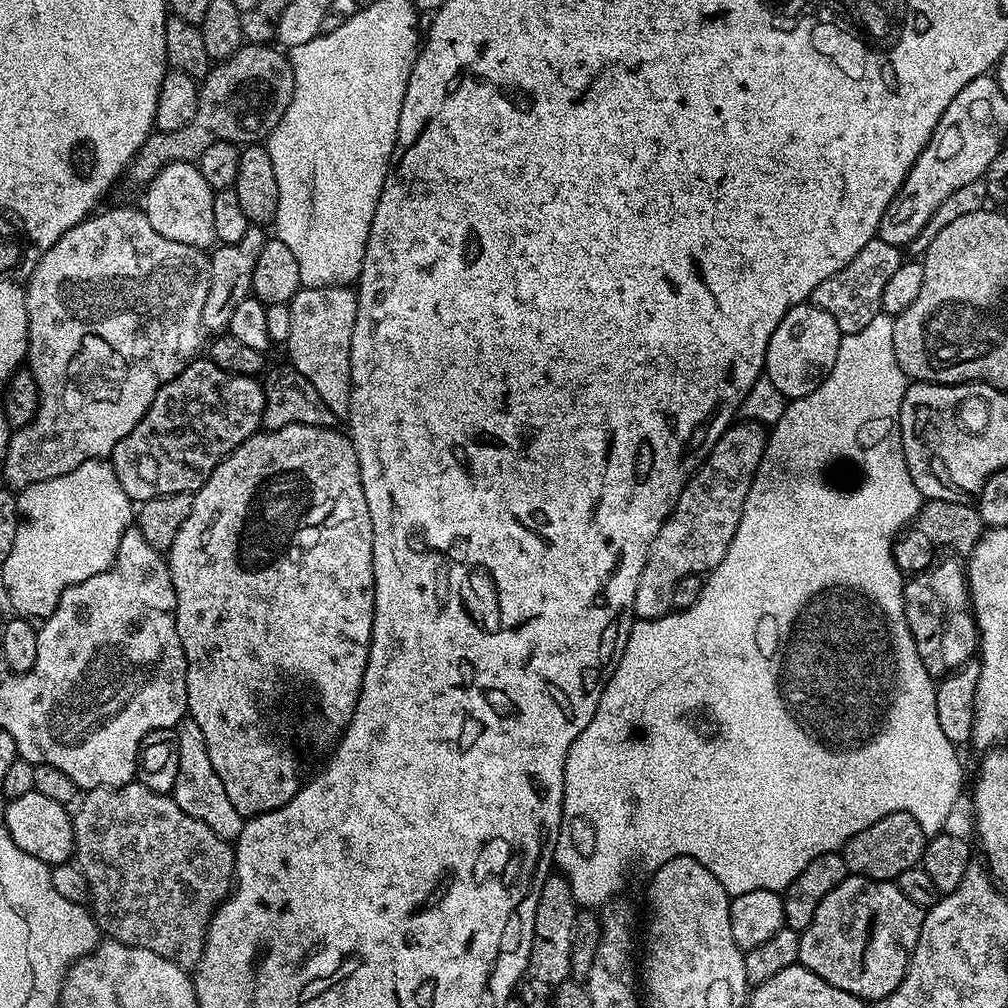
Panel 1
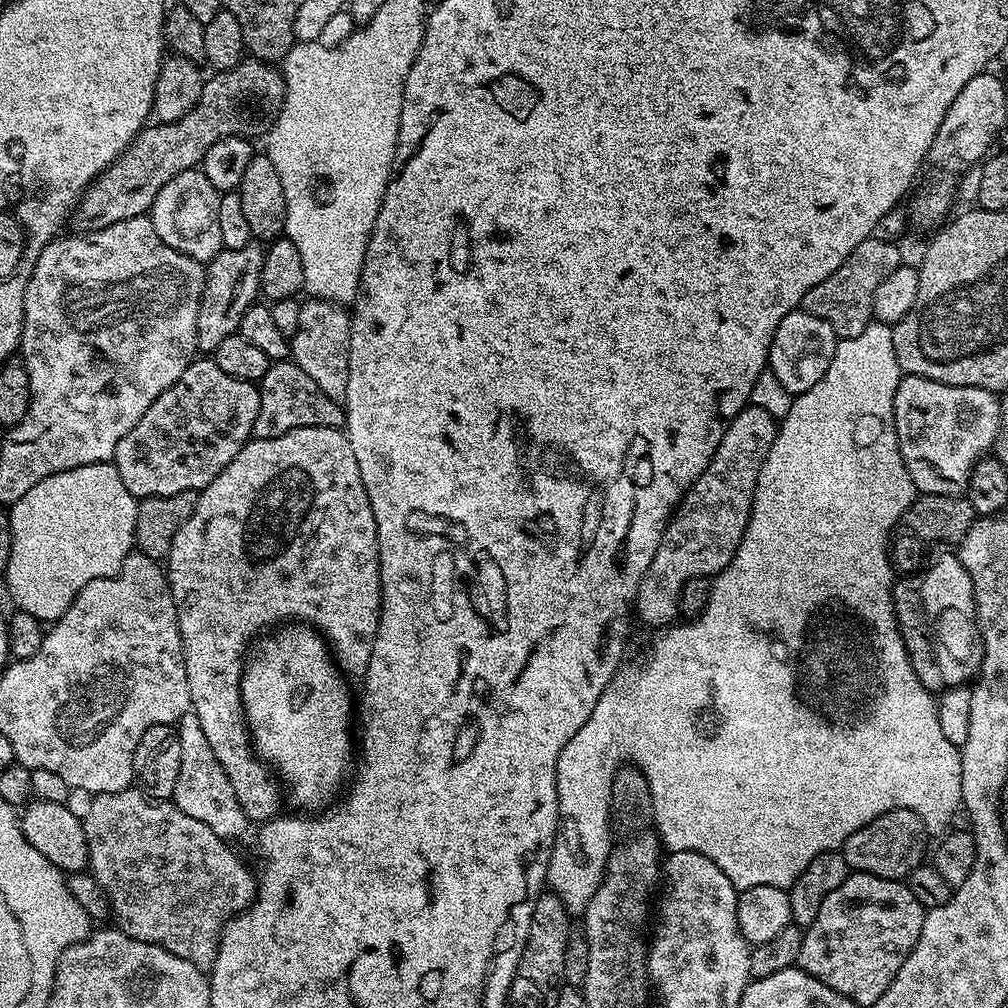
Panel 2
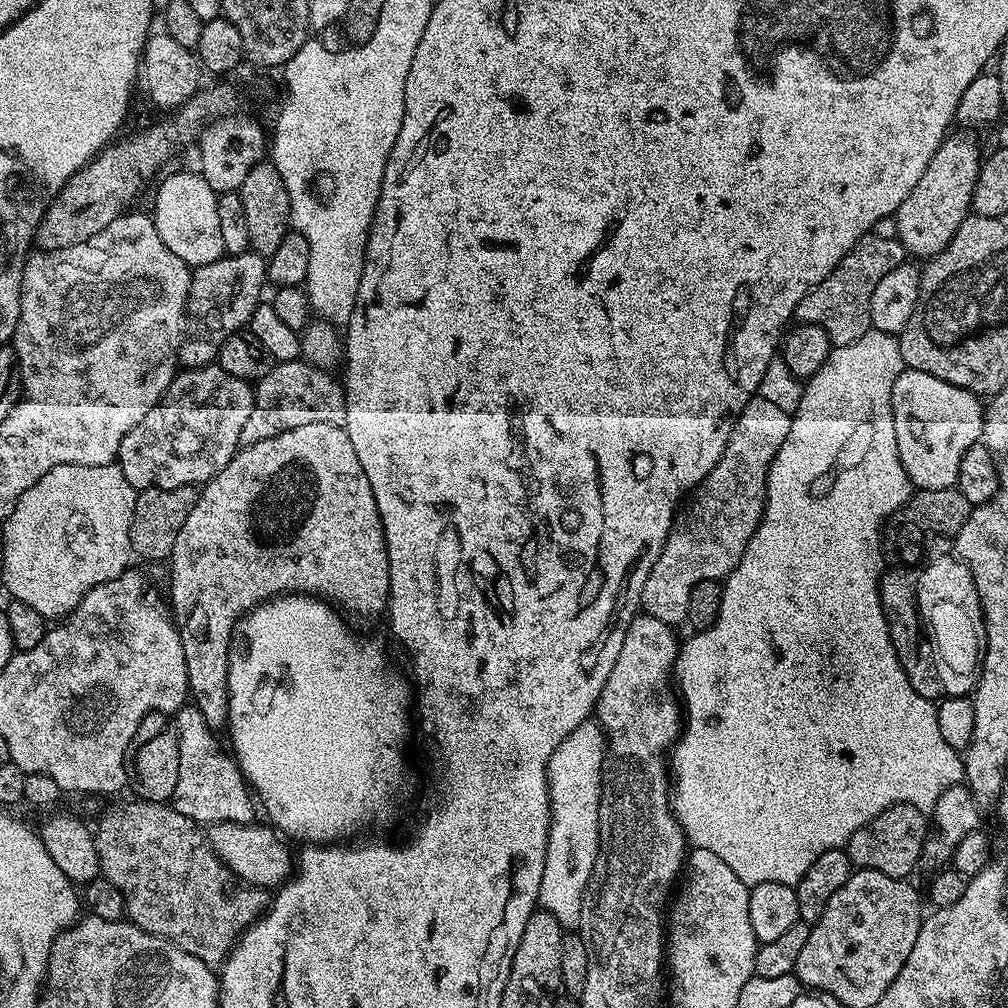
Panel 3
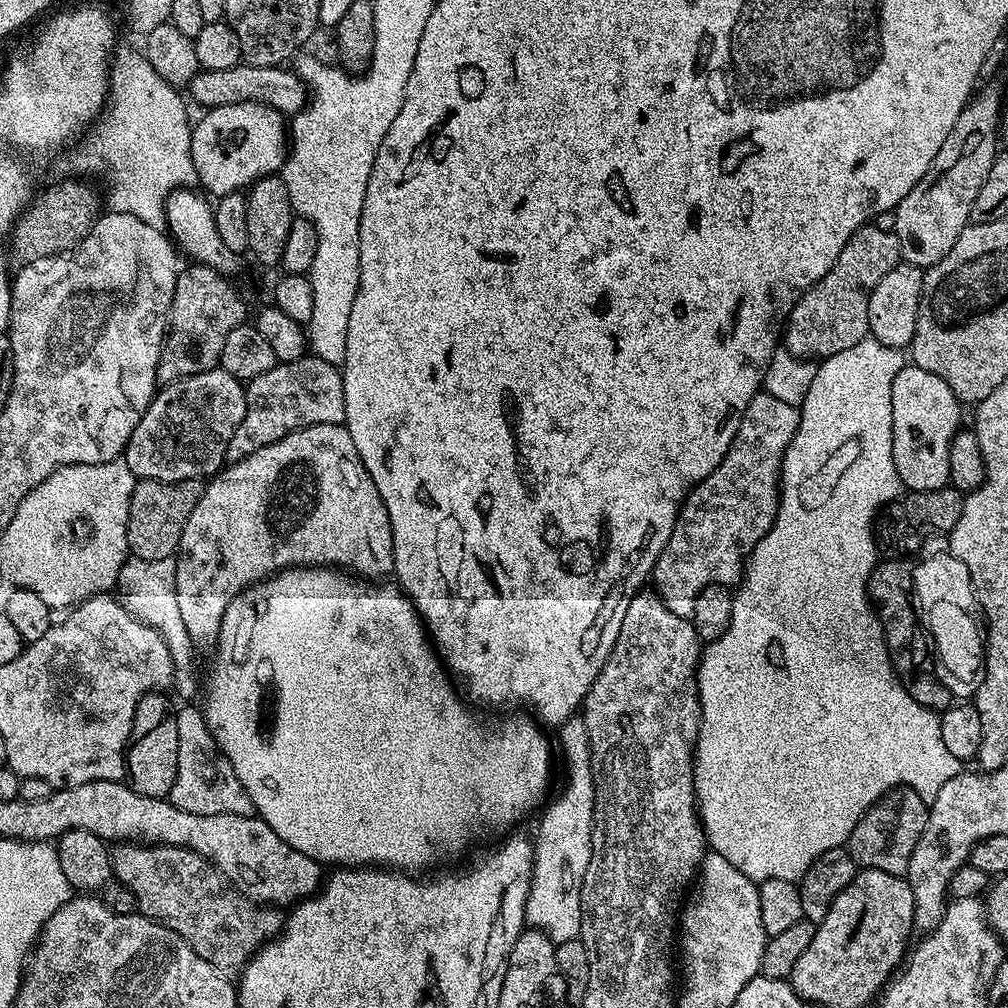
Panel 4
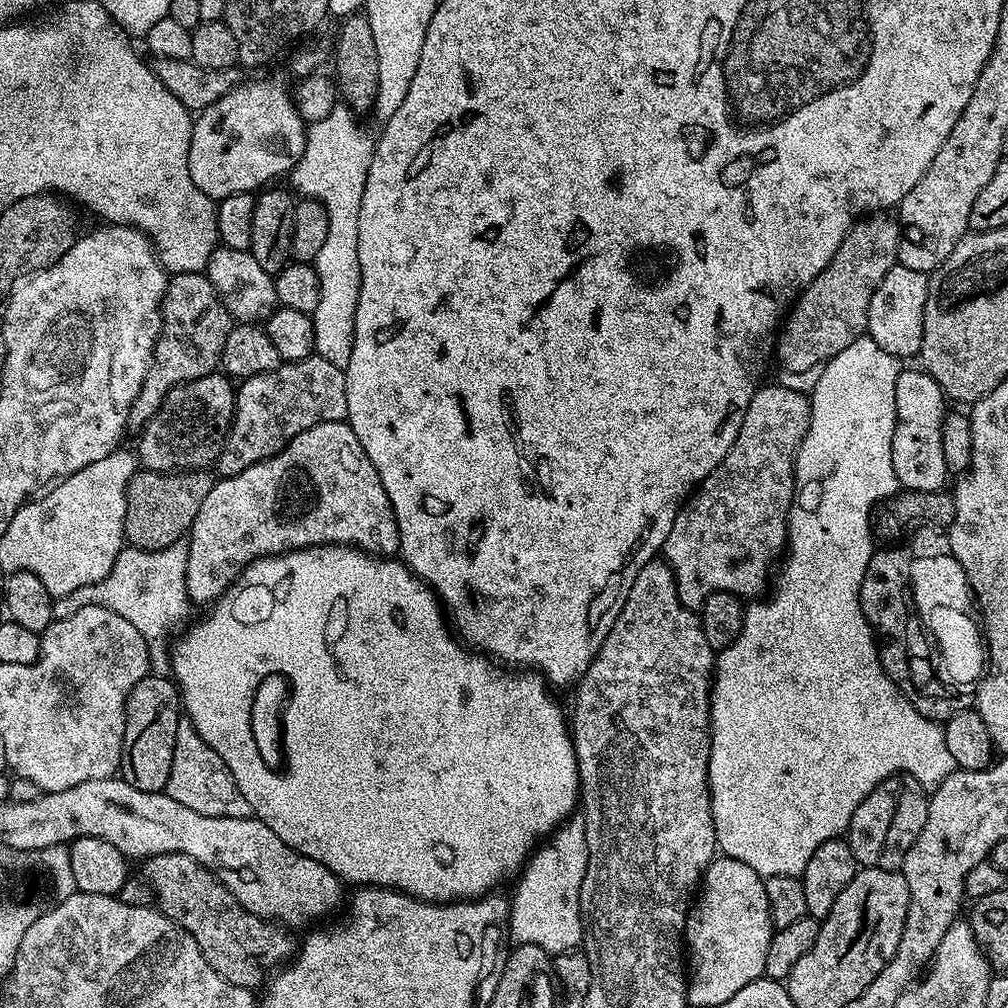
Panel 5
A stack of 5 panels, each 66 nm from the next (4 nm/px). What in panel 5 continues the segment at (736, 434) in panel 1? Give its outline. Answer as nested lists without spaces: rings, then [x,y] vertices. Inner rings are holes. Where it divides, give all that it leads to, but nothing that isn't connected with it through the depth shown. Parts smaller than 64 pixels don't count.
[[[779,382],[767,384],[757,388],[754,398],[750,398],[738,438],[734,438],[726,458],[701,484],[697,484],[696,491],[676,511],[674,526],[670,526],[662,556],[672,568],[678,598],[687,608],[699,609],[704,600],[715,592],[732,592],[741,598],[759,597],[769,587],[774,565],[785,551],[788,515],[794,491],[796,452],[802,438],[806,438],[812,405],[803,392],[784,388]]]

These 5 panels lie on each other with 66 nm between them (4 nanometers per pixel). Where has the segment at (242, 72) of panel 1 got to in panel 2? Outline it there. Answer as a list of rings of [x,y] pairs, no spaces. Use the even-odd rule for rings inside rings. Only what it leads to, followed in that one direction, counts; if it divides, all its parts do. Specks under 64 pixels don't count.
[[[245,58],[238,66],[225,68],[209,75],[202,86],[202,98],[186,118],[178,118],[178,122],[162,124],[149,123],[141,128],[136,139],[128,145],[122,154],[109,166],[102,175],[97,176],[80,201],[76,203],[70,217],[70,224],[77,233],[93,232],[106,226],[112,226],[114,222],[126,222],[126,218],[138,218],[145,215],[151,209],[154,198],[170,178],[182,174],[186,170],[203,165],[206,150],[214,146],[214,142],[223,140],[226,136],[252,136],[263,137],[274,126],[278,114],[284,105],[284,73],[279,67],[271,63]]]

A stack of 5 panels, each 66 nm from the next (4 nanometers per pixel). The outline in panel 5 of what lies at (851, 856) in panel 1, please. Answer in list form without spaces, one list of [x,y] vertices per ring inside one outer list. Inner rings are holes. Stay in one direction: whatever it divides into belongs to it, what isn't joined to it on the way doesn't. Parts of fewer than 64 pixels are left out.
[[[898,772],[887,776],[854,810],[854,818],[850,818],[850,826],[846,839],[850,850],[854,850],[854,858],[860,868],[877,868],[891,872],[903,869],[904,859],[914,846],[918,834],[922,834],[922,826],[926,826],[929,793],[907,772]]]

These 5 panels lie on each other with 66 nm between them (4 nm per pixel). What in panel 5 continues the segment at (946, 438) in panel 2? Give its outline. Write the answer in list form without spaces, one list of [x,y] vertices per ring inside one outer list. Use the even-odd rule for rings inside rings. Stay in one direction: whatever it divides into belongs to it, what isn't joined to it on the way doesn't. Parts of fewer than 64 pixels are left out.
[[[917,370],[917,372],[901,371],[898,386],[894,390],[896,403],[896,425],[892,439],[892,461],[894,474],[900,479],[901,485],[907,490],[934,490],[941,491],[945,487],[944,479],[950,476],[946,466],[946,458],[942,458],[942,422],[946,415],[946,397],[943,390],[934,382],[930,373]]]

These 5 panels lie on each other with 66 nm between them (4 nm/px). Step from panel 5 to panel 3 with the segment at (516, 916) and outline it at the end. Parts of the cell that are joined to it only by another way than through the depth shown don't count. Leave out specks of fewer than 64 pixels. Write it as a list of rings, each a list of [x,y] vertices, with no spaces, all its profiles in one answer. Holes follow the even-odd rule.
[[[595,719],[583,720],[550,754],[548,763],[548,797],[552,807],[552,821],[548,831],[546,862],[542,870],[539,907],[554,914],[561,928],[580,927],[582,898],[594,870],[600,849],[600,789],[606,783],[606,737]]]

